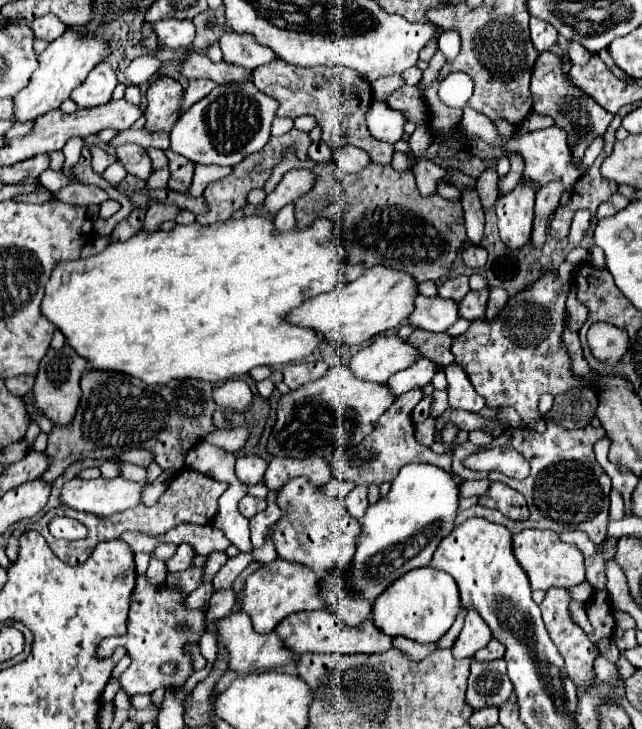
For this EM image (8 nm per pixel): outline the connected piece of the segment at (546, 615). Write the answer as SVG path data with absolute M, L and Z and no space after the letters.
M551 589L547 591L545 595L545 601L541 603L541 613L543 613L543 621L545 621L545 627L551 635L551 641L557 645L559 653L563 655L565 659L565 669L567 673L571 675L573 683L577 687L583 687L587 683L591 683L595 679L595 673L593 673L593 661L595 657L599 655L597 653L597 647L589 641L589 637L569 619L569 603L571 603L571 597L569 597L569 591L567 589Z

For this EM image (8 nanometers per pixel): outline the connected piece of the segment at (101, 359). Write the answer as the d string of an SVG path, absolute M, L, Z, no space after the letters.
M251 215L251 217L243 217L243 219L229 219L229 221L221 221L221 223L213 223L213 225L175 225L171 231L141 231L137 235L133 235L127 241L113 241L109 243L101 253L91 255L91 257L79 257L75 261L61 261L59 265L53 267L53 275L49 279L49 283L45 285L45 297L41 301L41 313L45 315L45 319L49 319L65 337L67 343L77 351L77 355L87 359L89 369L97 369L97 371L113 371L113 373L125 373L125 375L133 375L149 385L165 385L171 379L203 379L203 381L223 381L229 377L239 377L249 373L253 367L259 365L285 365L285 363L293 363L297 359L307 357L309 353L313 353L323 341L319 339L319 335L315 331L303 329L303 327L295 327L289 325L283 317L299 307L303 301L319 295L319 293L327 293L335 287L345 285L345 265L343 261L347 259L345 249L341 245L337 245L335 237L333 237L333 223L329 223L327 219L317 219L311 227L307 229L293 229L289 233L281 233L281 235L273 235L273 221L265 215Z

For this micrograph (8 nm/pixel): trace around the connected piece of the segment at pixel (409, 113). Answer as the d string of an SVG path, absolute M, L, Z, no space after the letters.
M403 85L403 87L395 89L385 101L391 109L401 111L407 121L425 125L425 105L421 101L421 95L419 95L417 87Z

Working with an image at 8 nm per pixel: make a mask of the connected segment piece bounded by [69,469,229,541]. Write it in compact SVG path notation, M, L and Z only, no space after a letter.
M183 469L179 471L173 481L167 485L167 491L159 497L159 501L153 507L147 507L143 503L139 503L135 509L129 511L121 511L117 515L111 515L109 519L101 519L97 515L89 515L89 513L81 513L81 511L73 511L69 509L69 517L77 519L77 521L87 521L87 527L95 527L95 541L111 541L111 539L119 539L125 531L137 531L137 533L145 533L151 537L159 537L165 535L167 531L171 531L173 527L181 525L181 523L197 523L197 525L209 525L219 509L217 501L219 497L225 493L229 485L215 481L213 477L207 477L203 473L197 473L193 469Z

